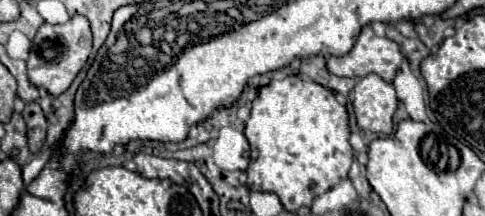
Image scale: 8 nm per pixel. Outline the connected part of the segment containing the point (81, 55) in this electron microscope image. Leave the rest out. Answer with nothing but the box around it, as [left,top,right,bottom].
[28,16,92,96]

